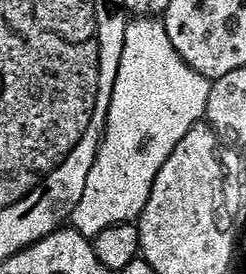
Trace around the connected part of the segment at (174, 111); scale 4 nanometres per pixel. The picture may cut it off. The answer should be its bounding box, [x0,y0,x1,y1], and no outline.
[70,17,212,241]

